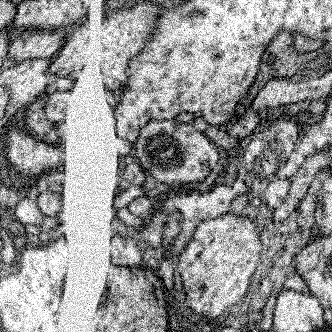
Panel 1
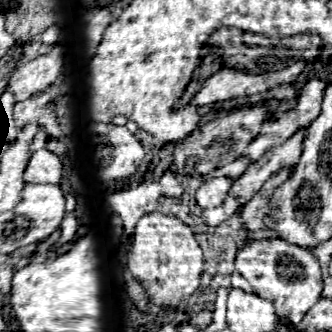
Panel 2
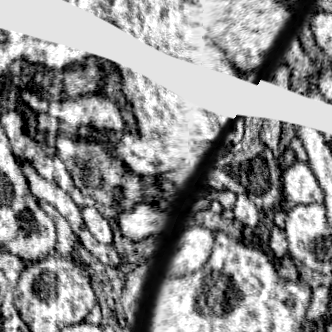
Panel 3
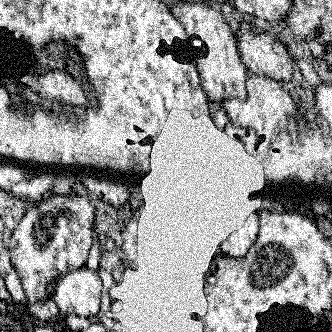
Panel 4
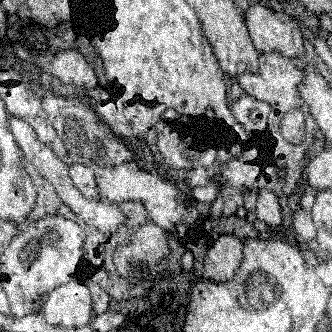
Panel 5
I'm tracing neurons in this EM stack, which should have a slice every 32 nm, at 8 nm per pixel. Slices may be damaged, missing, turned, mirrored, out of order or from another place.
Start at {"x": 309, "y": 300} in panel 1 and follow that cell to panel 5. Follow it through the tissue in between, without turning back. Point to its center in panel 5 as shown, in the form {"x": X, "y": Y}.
{"x": 69, "y": 306}

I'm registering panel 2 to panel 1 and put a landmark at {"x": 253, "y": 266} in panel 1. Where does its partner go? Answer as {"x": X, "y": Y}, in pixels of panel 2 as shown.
{"x": 199, "y": 262}

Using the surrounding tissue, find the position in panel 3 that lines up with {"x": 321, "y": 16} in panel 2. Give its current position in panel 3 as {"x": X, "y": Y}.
{"x": 9, "y": 47}

